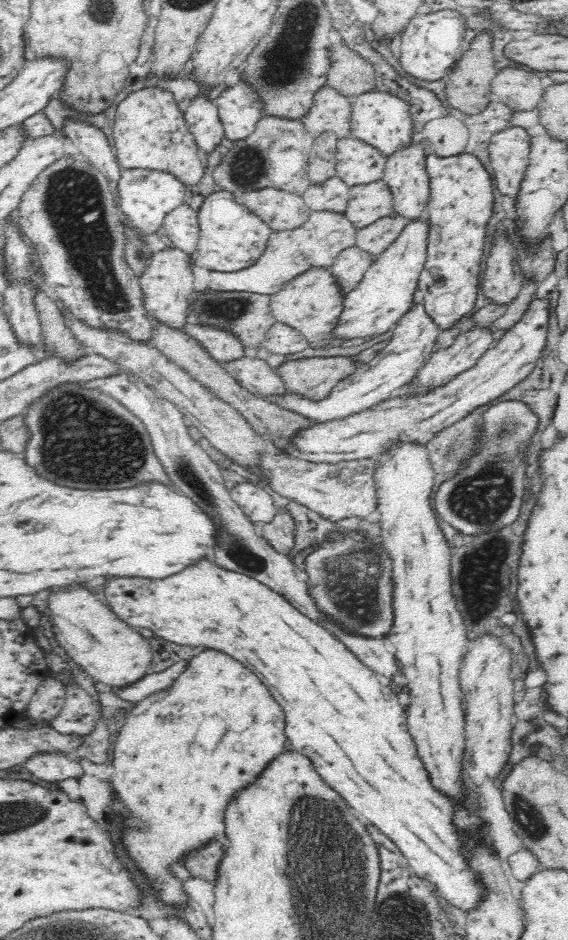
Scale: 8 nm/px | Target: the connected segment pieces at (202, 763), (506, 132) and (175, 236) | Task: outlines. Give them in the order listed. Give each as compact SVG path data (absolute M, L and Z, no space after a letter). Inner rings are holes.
M197 650L192 656L192 660L188 662L186 670L176 678L176 684L173 683L169 688L150 694L150 696L134 704L130 711L127 712L124 724L118 733L114 746L114 755L110 762L114 764L114 774L112 774L110 783L113 790L116 790L120 802L126 806L126 812L130 814L124 821L124 850L128 850L128 856L136 862L138 870L142 870L150 878L150 886L156 890L158 900L162 900L168 906L180 906L180 904L186 902L187 893L182 886L183 881L172 874L172 864L180 862L182 856L188 854L190 850L196 850L196 848L204 846L204 842L210 842L210 840L214 840L218 836L224 837L224 808L226 808L228 800L240 788L248 786L248 782L254 782L256 776L260 774L260 770L264 770L264 766L268 766L268 762L272 758L276 758L276 754L284 752L284 746L286 746L284 726L286 726L284 724L284 712L270 698L270 690L262 684L262 680L256 674L252 674L248 668L244 668L240 662L236 662L234 658L228 658L228 654L224 654L220 650L202 650L202 652Z
M508 126L494 133L488 145L496 186L516 198L529 162L530 135L525 128Z
M180 204L164 216L161 233L172 240L174 247L186 254L194 252L199 242L199 224L196 220L197 212L188 204Z

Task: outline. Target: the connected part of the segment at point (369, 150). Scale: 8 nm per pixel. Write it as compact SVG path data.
M354 136L338 138L337 144L336 172L348 186L383 178L386 157L381 150Z

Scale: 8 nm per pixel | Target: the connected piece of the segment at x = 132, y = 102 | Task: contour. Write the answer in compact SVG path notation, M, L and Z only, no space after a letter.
M142 88L128 94L116 104L112 130L113 147L119 164L124 168L148 168L172 173L184 184L194 185L204 174L203 153L196 139L186 128L184 114L167 88Z

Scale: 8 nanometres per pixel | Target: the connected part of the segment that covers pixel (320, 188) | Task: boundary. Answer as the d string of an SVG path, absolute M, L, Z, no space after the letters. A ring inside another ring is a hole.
M330 178L322 184L312 184L302 196L312 210L338 210L342 212L348 202L348 186L340 178Z

